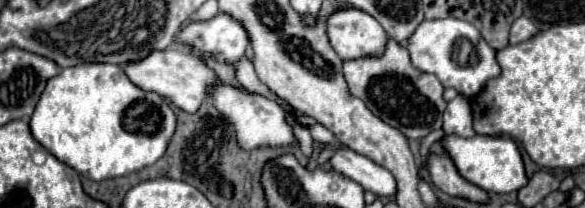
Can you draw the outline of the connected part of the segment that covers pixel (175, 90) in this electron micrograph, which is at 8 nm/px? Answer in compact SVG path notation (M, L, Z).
M165 48L165 50L153 50L147 58L143 60L131 60L123 64L123 72L127 78L143 88L157 92L159 96L171 100L175 106L179 106L185 112L195 112L207 98L207 86L217 80L217 74L199 58L187 52L185 48Z

